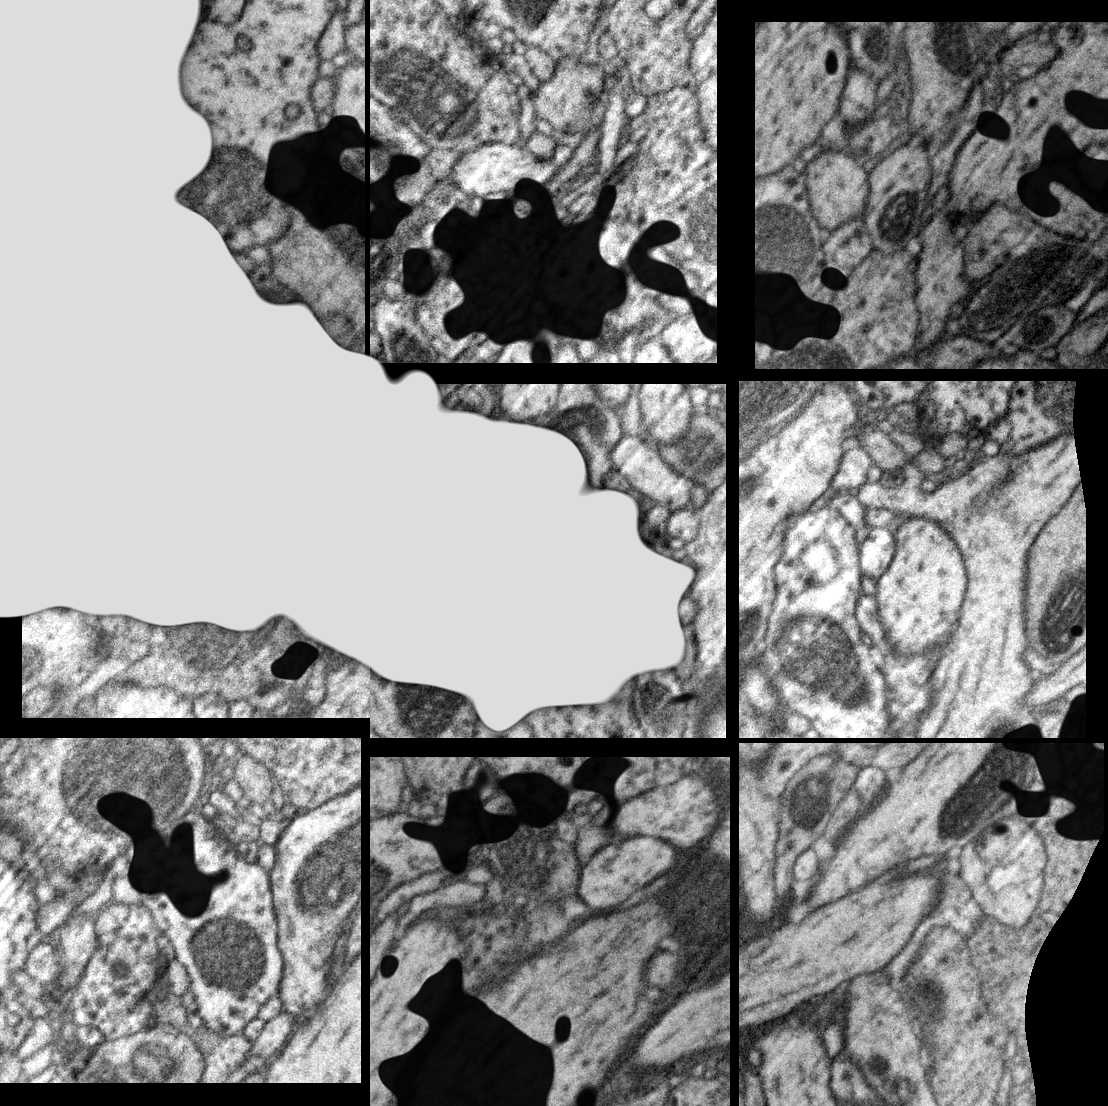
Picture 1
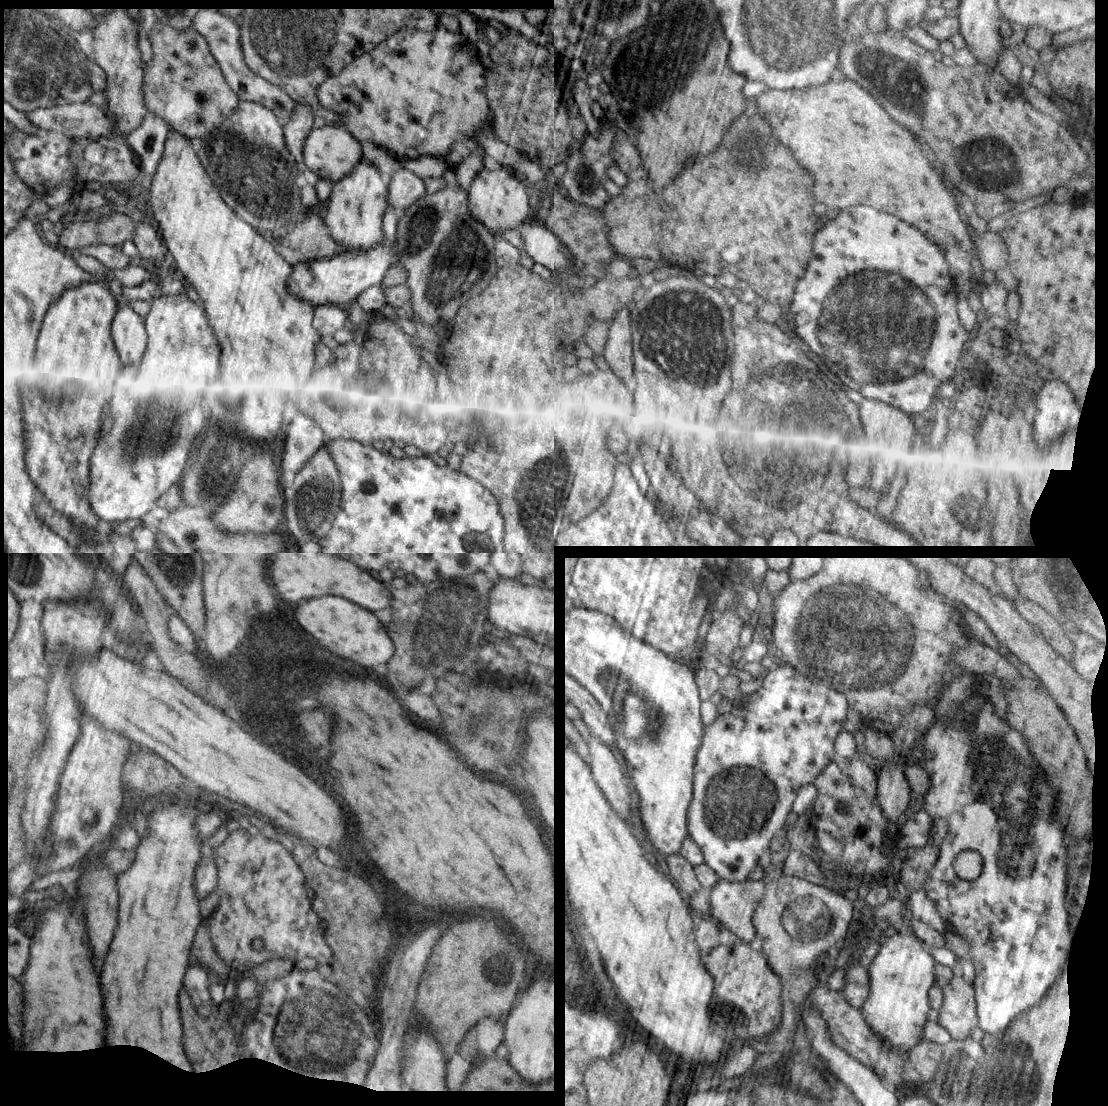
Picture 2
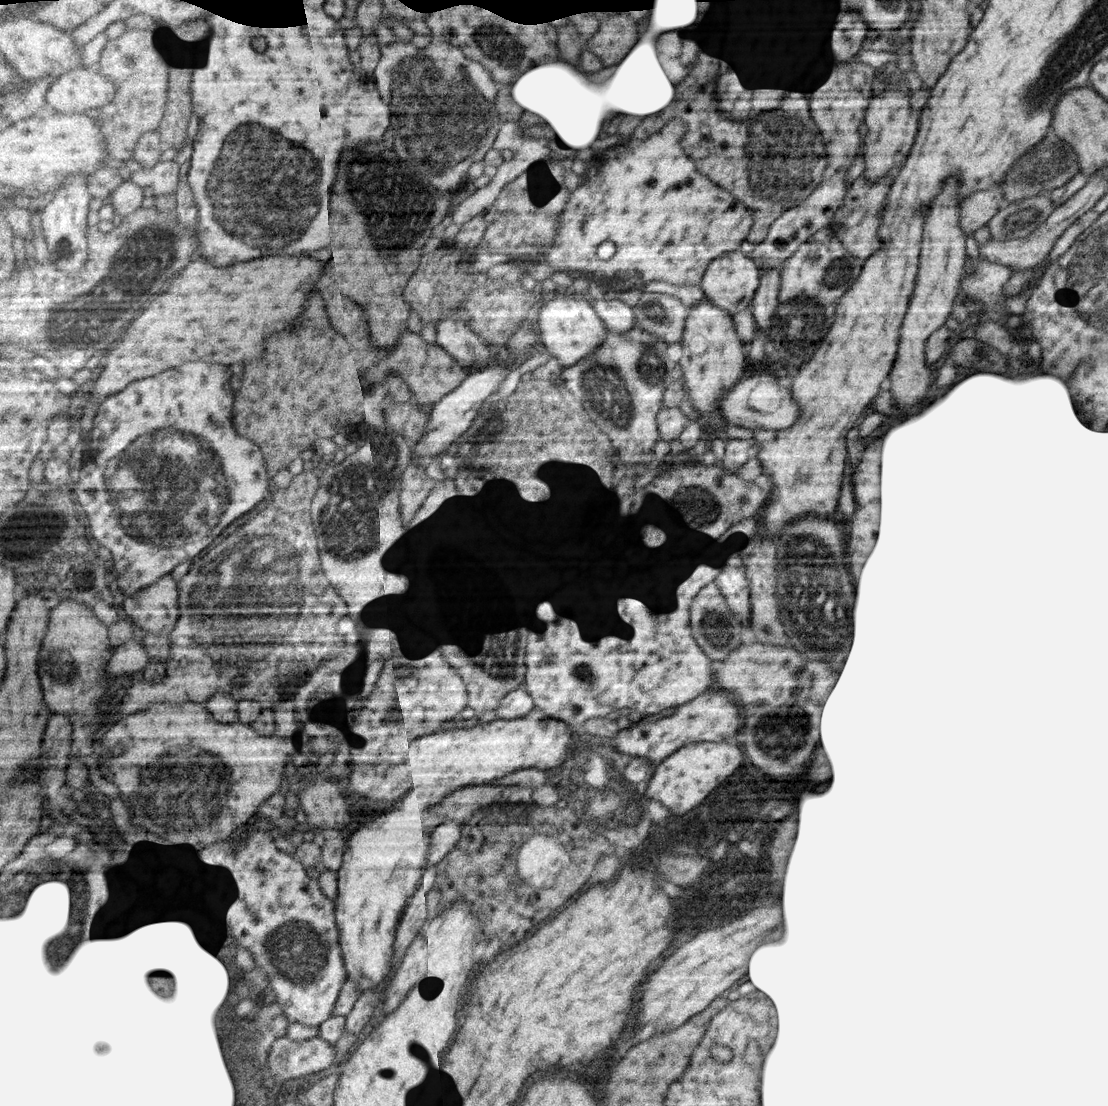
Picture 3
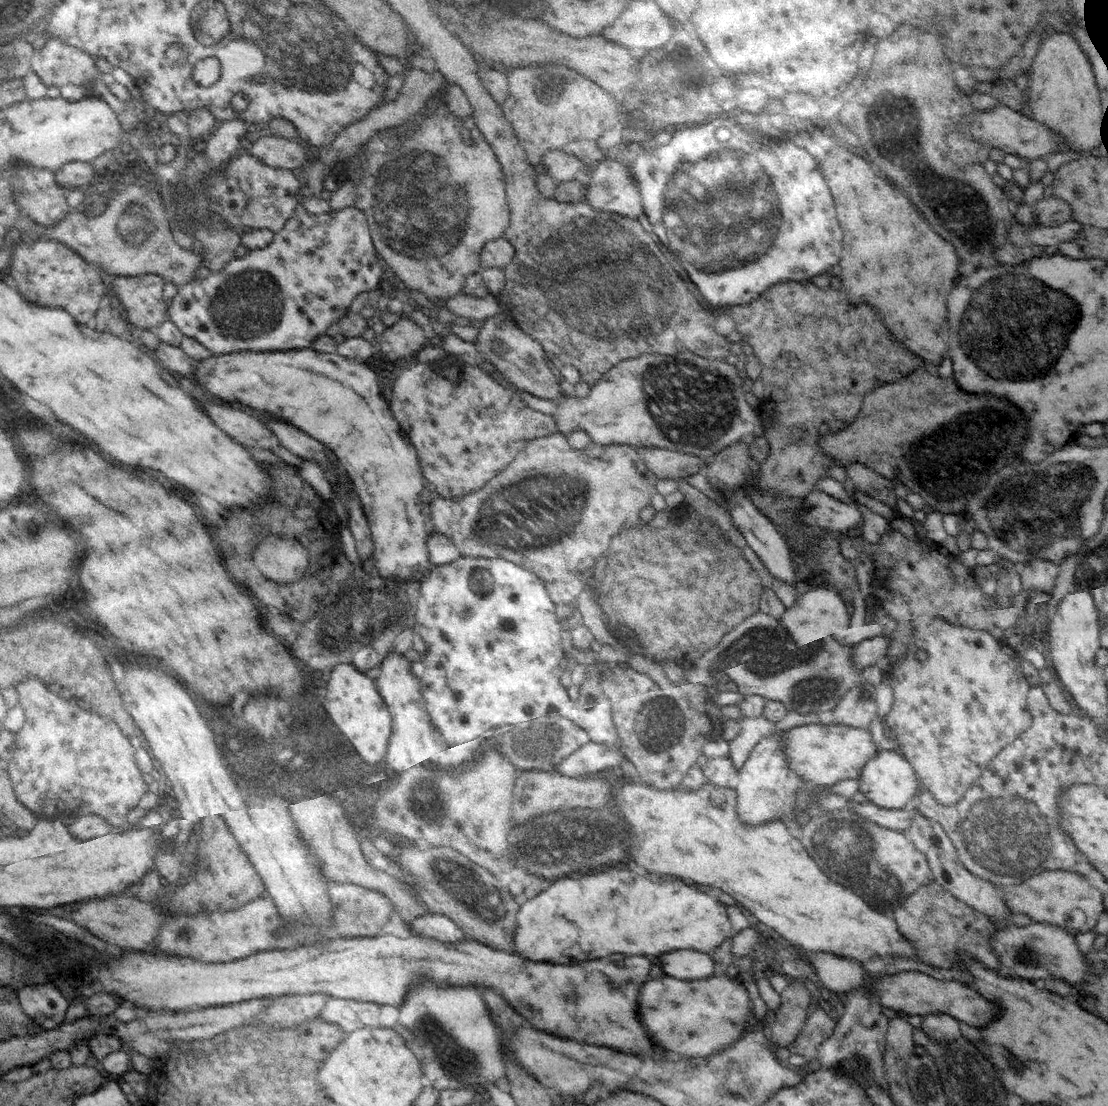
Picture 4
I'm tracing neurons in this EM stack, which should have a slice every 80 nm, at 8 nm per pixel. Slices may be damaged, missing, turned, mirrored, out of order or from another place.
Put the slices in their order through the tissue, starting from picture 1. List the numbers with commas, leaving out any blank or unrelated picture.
1, 2, 4, 3

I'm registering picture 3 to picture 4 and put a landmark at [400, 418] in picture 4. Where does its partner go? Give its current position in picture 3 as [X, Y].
[397, 794]

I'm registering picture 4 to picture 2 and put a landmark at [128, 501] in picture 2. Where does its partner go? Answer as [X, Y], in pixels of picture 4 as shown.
[526, 925]

